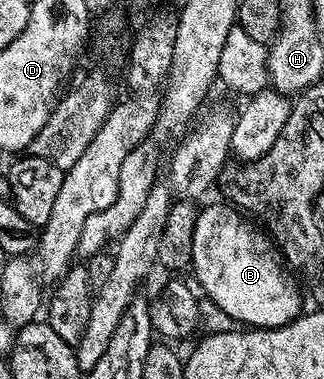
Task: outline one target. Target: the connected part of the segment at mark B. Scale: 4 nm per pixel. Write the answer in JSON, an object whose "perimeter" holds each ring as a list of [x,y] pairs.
{"perimeter":[[[224,203],[201,206],[196,216],[191,270],[196,271],[199,290],[204,290],[203,294],[212,299],[218,309],[230,313],[237,324],[263,329],[294,322],[302,314],[297,280],[286,270],[273,240],[235,206]]]}

